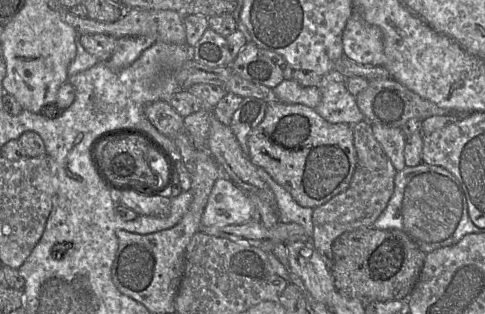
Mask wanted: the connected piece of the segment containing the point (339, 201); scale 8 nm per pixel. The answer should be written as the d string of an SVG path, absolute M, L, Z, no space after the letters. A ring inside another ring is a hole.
M363 120L353 126L353 143L357 153L357 165L349 187L328 202L313 209L313 233L311 242L332 270L332 244L341 234L358 228L372 227L388 205L395 186L396 169L373 135L371 123Z

